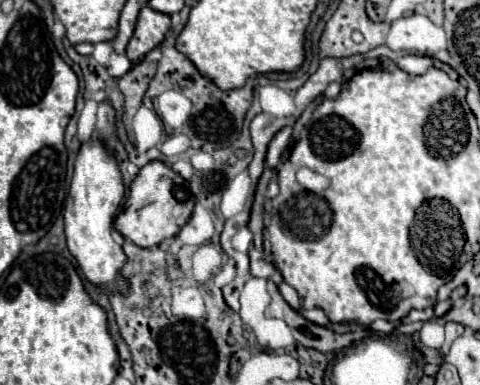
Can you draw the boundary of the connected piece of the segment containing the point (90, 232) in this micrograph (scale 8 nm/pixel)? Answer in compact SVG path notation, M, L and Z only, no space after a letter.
M90 140L88 144L82 144L76 156L70 192L66 196L66 242L70 254L76 258L78 268L86 276L86 280L104 290L108 296L126 294L130 290L130 280L122 276L122 268L128 262L128 258L122 246L112 238L114 216L122 198L124 186L116 160L106 152L106 148L100 142Z

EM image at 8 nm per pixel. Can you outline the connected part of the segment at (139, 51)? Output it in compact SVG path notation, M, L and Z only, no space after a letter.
M144 6L140 10L134 36L128 42L126 56L132 62L136 62L148 50L156 48L164 40L164 36L166 36L168 30L170 30L170 16L164 14L164 12L158 12L154 8L150 8L150 6Z

